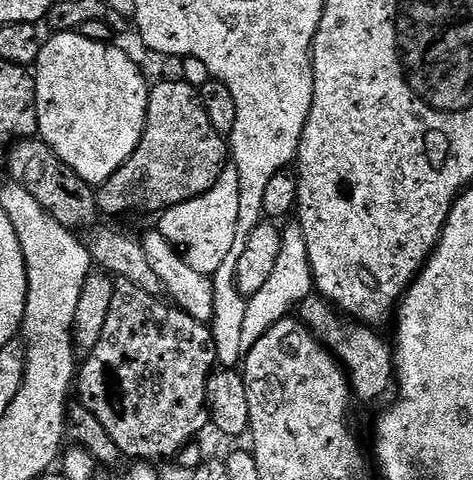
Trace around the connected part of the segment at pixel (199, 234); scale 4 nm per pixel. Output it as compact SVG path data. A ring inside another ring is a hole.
M232 163L226 165L223 175L219 175L219 179L215 183L215 187L211 187L211 191L207 191L187 203L179 203L179 207L171 207L165 213L160 214L159 221L161 221L161 224L159 224L160 233L166 237L170 244L180 250L186 263L193 267L195 271L208 275L219 271L219 267L223 267L223 259L227 259L231 247L238 244L239 171Z

